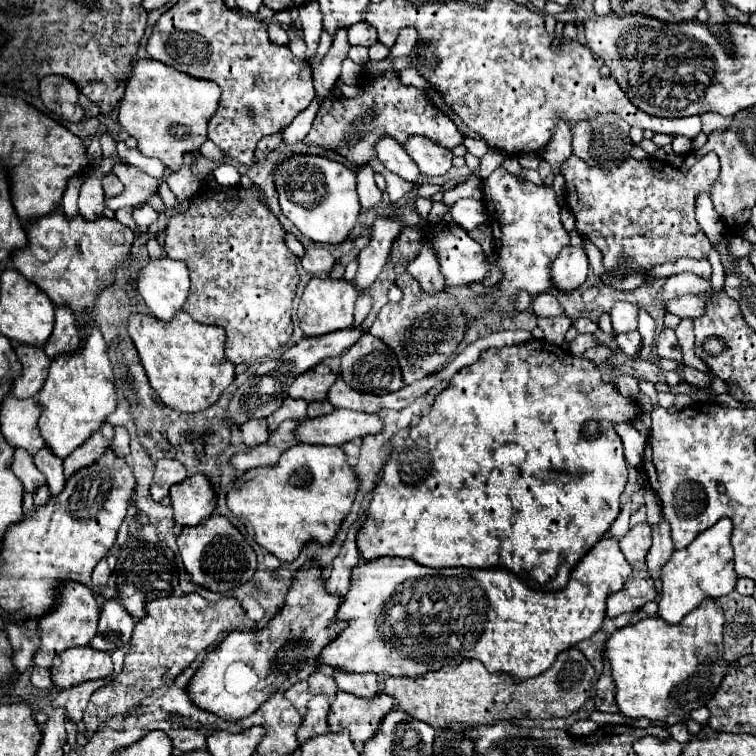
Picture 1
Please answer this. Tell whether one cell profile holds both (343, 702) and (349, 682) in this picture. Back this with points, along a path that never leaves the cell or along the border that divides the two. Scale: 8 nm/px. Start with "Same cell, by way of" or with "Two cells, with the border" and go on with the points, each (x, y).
Two cells, with the border (338, 691), (344, 693), (351, 693), (352, 695), (356, 695), (356, 697), (361, 697), (362, 699), (372, 699), (373, 696), (379, 695), (382, 691)

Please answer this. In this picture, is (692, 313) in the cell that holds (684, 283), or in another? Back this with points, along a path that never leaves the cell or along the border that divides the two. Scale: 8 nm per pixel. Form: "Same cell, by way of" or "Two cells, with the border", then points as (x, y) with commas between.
Two cells, with the border (664, 308), (665, 304), (670, 299), (680, 298), (682, 295), (712, 295)

